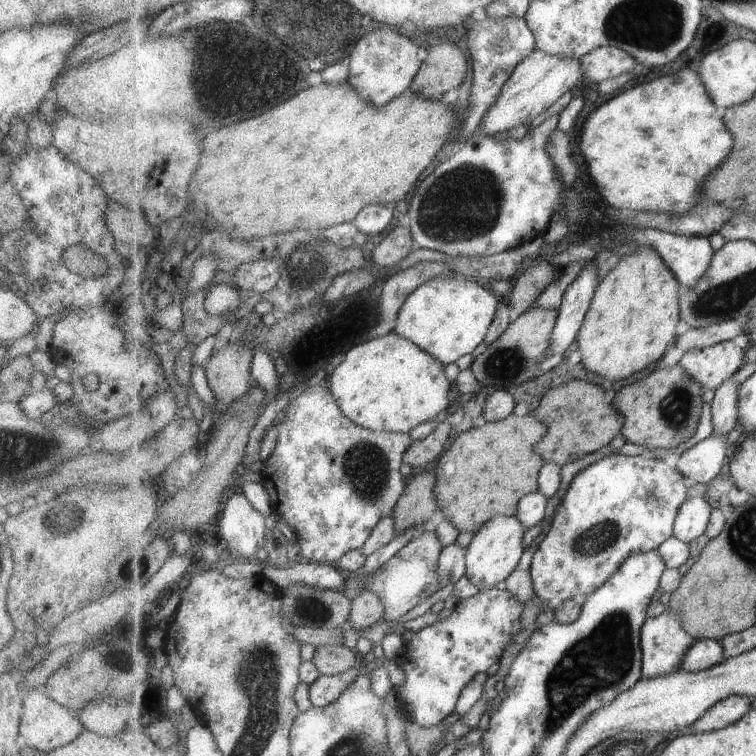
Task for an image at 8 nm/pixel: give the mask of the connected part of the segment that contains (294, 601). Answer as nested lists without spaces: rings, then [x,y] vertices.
[[[293,583],[281,594],[283,620],[289,617],[295,628],[331,630],[349,624],[354,602],[342,592]]]

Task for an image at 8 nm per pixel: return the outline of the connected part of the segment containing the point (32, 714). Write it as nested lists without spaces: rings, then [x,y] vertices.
[[[44,684],[29,688],[22,694],[22,713],[18,724],[20,741],[25,748],[35,748],[44,753],[71,742],[84,730],[77,714],[53,702],[45,693]]]

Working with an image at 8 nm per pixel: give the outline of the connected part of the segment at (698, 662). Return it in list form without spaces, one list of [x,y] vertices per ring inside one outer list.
[[[697,639],[686,652],[679,669],[694,673],[722,663],[724,660],[724,644],[713,639]]]

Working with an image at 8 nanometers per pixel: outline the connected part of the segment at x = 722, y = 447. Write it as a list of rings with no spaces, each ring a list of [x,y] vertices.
[[[715,433],[697,443],[693,448],[687,449],[676,458],[676,469],[685,476],[690,485],[696,482],[701,485],[710,485],[715,476],[725,466],[727,458],[727,435]]]

